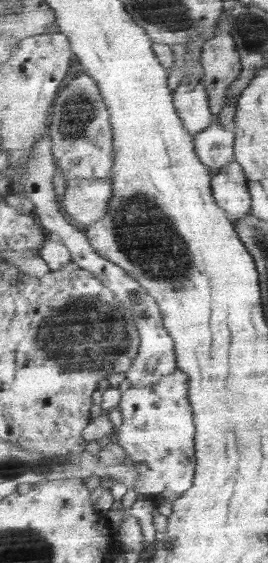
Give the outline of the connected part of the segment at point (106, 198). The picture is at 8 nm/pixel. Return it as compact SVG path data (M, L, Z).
M75 178L67 180L63 211L83 227L105 218L114 198L114 186L107 178Z

